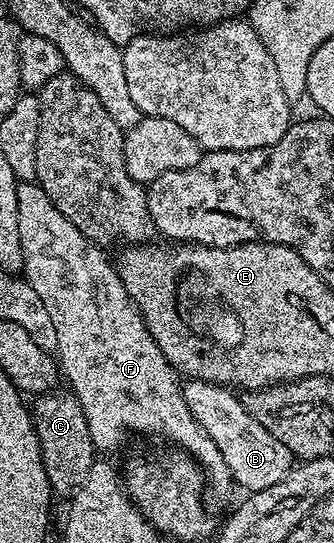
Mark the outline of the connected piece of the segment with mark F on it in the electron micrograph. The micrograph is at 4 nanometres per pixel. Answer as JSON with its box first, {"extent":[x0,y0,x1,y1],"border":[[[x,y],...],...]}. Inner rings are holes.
{"extent":[17,182,233,487],"border":[[[20,182],[17,189],[17,229],[19,244],[23,254],[23,270],[27,283],[41,297],[49,318],[57,332],[57,359],[62,378],[70,394],[81,405],[85,421],[89,425],[89,437],[93,437],[96,452],[115,451],[127,439],[127,431],[136,431],[139,435],[160,435],[168,439],[168,444],[182,449],[203,469],[208,484],[215,487],[232,486],[233,480],[221,457],[221,449],[213,445],[213,437],[197,425],[197,417],[189,413],[180,376],[169,365],[165,353],[153,341],[145,325],[143,315],[129,297],[125,285],[119,279],[119,272],[106,259],[104,248],[86,239],[82,233],[49,201],[49,197],[39,188],[38,182]]]}

